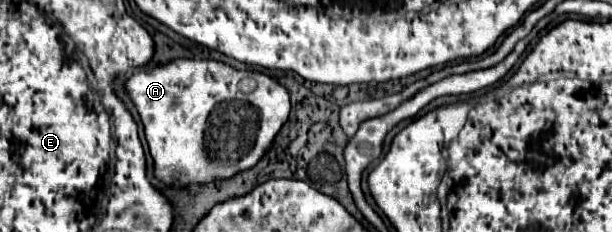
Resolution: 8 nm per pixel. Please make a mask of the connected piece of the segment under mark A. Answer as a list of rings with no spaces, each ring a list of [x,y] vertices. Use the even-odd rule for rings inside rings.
[[[177,58],[151,70],[141,68],[125,80],[125,90],[133,106],[137,108],[145,128],[145,140],[153,156],[153,176],[169,188],[189,188],[191,184],[205,186],[211,182],[229,180],[239,172],[251,170],[271,148],[277,132],[287,122],[291,110],[287,88],[273,78],[257,72],[235,70],[215,60]],[[247,76],[257,80],[257,88],[249,94],[243,94],[237,84],[241,78]]]

